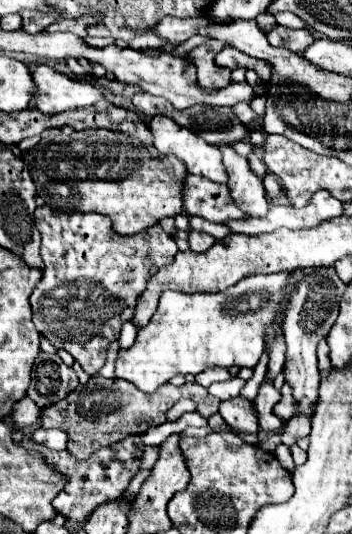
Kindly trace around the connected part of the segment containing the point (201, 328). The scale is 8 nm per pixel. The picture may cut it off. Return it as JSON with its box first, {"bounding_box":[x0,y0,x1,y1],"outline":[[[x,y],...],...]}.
{"bounding_box":[115,271,295,393],"outline":[[[281,271],[273,275],[253,275],[221,293],[181,293],[163,291],[159,307],[147,327],[137,333],[131,349],[121,349],[115,363],[115,377],[127,379],[145,393],[155,393],[159,385],[167,383],[175,375],[197,375],[207,367],[255,367],[261,359],[269,335],[273,333],[277,319],[285,315],[283,293],[293,291],[295,273]]]}

